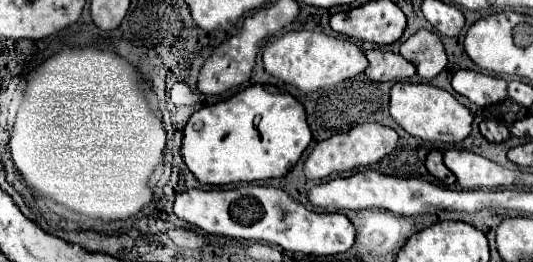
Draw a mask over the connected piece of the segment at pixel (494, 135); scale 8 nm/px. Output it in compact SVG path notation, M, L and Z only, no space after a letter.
M487 119L487 121L483 121L479 127L481 127L481 135L483 135L487 141L491 141L491 143L501 143L501 141L509 139L509 129L507 129L503 123L499 123L499 121Z

